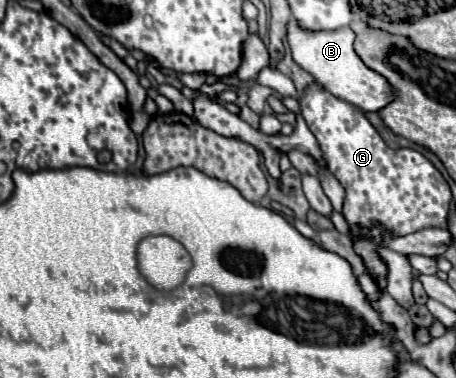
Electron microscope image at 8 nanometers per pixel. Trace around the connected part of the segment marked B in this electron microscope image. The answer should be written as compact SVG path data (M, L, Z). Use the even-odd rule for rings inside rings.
M290 19L286 25L286 39L292 51L292 59L334 97L348 101L362 111L374 113L392 101L392 87L388 81L376 71L368 69L356 55L352 47L354 33L350 27L342 27L338 31L306 31L298 25L296 19Z

